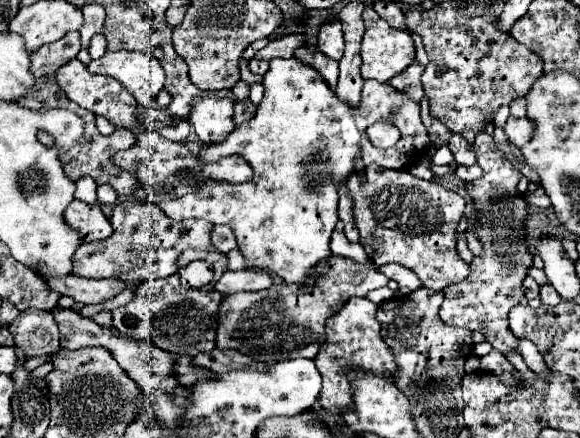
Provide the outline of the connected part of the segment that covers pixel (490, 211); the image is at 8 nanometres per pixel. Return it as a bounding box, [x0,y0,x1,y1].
[440,132,534,356]

